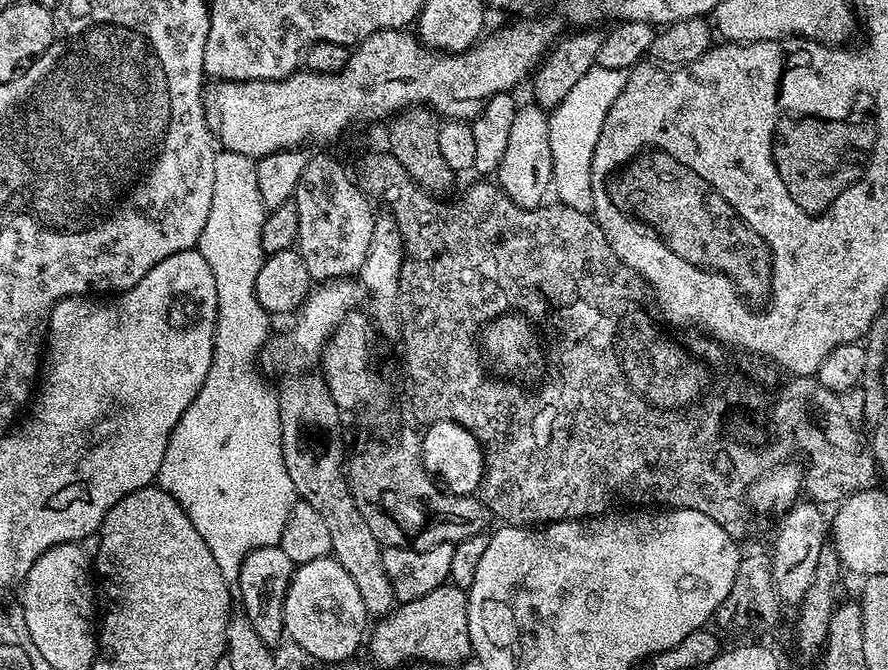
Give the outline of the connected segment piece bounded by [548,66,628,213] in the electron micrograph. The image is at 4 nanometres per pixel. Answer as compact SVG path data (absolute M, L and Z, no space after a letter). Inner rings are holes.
M597 66L582 74L582 79L574 85L574 92L566 94L564 101L551 109L548 125L552 155L552 188L559 203L579 212L592 212L594 146L598 146L598 138L602 134L610 106L616 101L618 94L622 94L627 81L627 71ZM581 94L584 96L580 96Z

